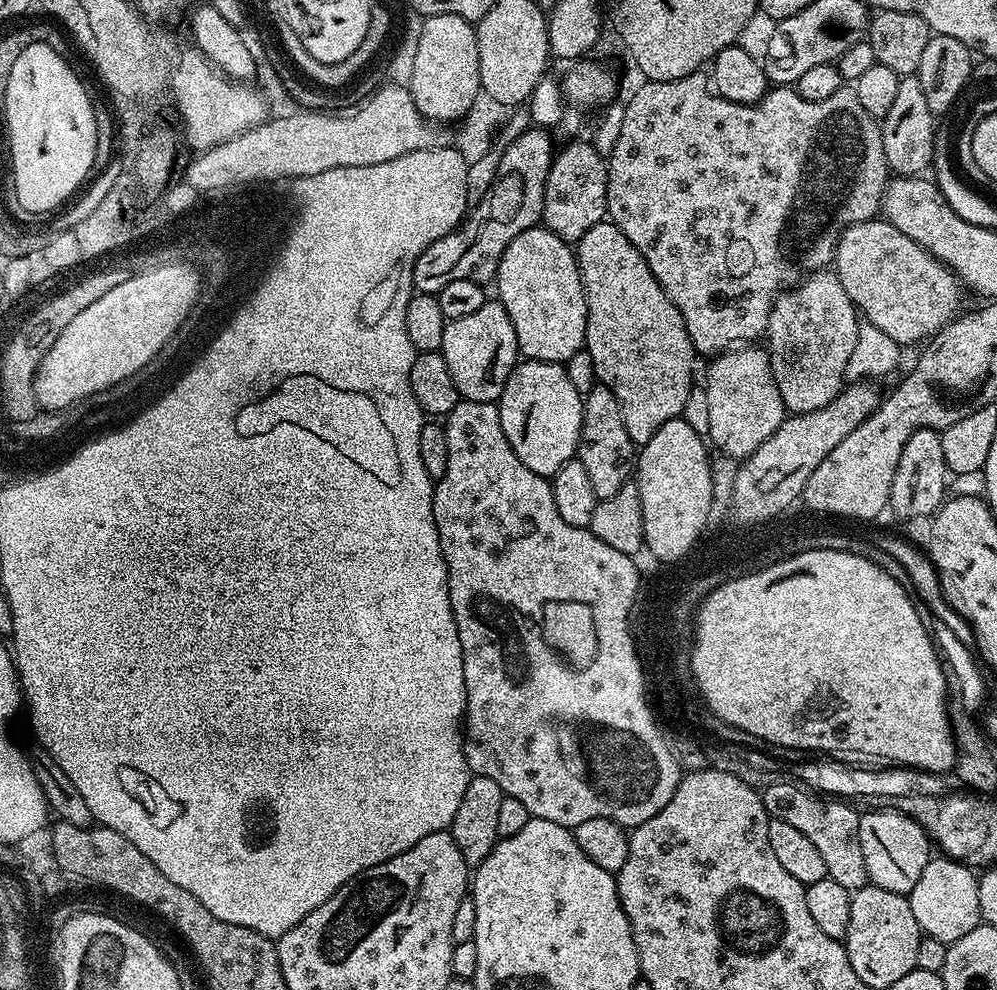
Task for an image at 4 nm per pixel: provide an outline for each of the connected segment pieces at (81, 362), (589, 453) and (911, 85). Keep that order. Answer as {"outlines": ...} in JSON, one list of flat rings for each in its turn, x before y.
{"outlines":[[[176,263,158,266,154,270,146,270,137,276,122,281,114,290,106,290,98,302,86,306,62,334,50,346,50,350,40,359,40,367,36,370,36,381,32,383,36,391,36,402,41,409,53,410,68,408,74,404,87,401,96,391,106,390,123,380,133,378,140,372,168,343,172,335,184,324,184,319,197,307,196,299,200,296,202,276,195,263]],[[597,383,595,388,583,393,582,399,584,409,578,458,582,462,582,467,586,469,591,484,594,485,597,501,614,498,614,494,618,494,618,490,622,490,622,486,633,479,638,448,632,443,630,434,626,434,618,398,607,386]],[[919,75,903,77,898,86,898,98,894,98,894,106,890,106,880,124,886,160,897,177,916,178,931,169,934,142,938,135,936,120,926,103,926,94,922,94]]]}

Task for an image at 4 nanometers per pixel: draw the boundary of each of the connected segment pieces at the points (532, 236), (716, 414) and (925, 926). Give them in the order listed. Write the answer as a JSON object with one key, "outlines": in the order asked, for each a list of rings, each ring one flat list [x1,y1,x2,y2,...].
{"outlines":[[[537,226,518,234,500,259,494,287,498,303,510,314,514,326,516,346,521,357,530,360,545,360,551,364,564,364,574,353,585,347,588,325,588,300,584,297,584,283,580,281,580,267,576,265,575,251,549,228]],[[748,344,719,353,709,363,711,365,706,374,704,402,709,426,708,432,706,428,707,437,714,446,716,444,724,453,737,458,737,460,743,460,753,453,762,442,772,436,774,430,786,418,786,409,782,402,781,392,778,390,772,367,769,366,768,353,763,347,756,347,760,346]],[[947,858,929,859,926,870,922,870,922,878,914,882,911,892,907,893,910,910,914,910,914,918,918,918,918,926,925,937,941,940,950,945,962,934,970,934,981,924,978,906,977,873,967,864]]]}

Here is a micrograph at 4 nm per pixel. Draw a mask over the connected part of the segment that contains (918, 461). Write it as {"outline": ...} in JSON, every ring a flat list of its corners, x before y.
{"outline":[[920,428,906,442,902,458,898,458,898,470,890,486,888,499,891,511,896,511,904,520,916,520,919,516,931,517,946,499,944,487,950,484,946,458,942,458,940,432,935,428]]}

